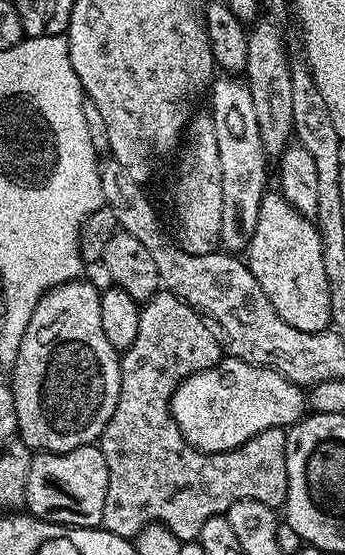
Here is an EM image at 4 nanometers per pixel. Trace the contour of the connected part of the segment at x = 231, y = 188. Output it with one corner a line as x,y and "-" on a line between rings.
223,74
212,83
209,89
211,105
209,111
213,126
217,126
217,151
221,154
221,238
222,247
232,254
242,253
248,246
257,226
257,214
263,201
264,192
268,191
267,163
269,157
263,149
260,127
257,126
256,113
250,90
242,79
231,74

